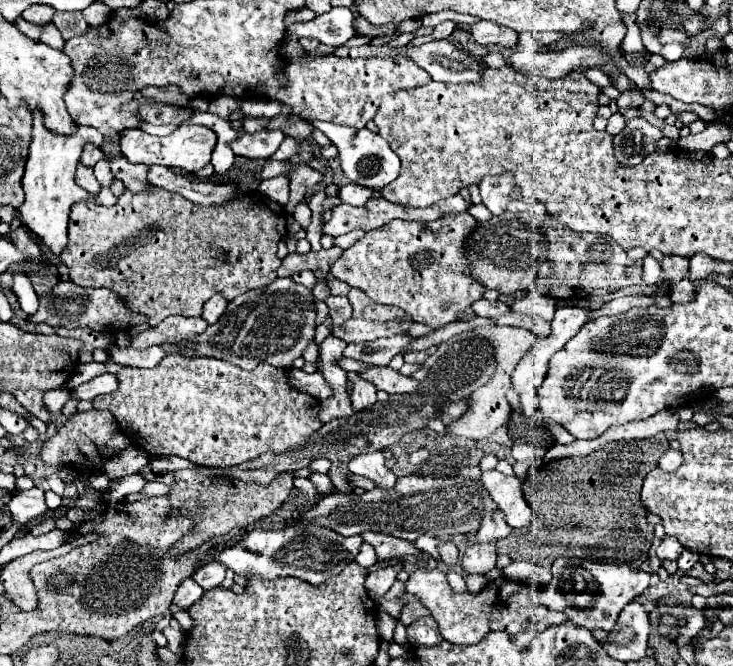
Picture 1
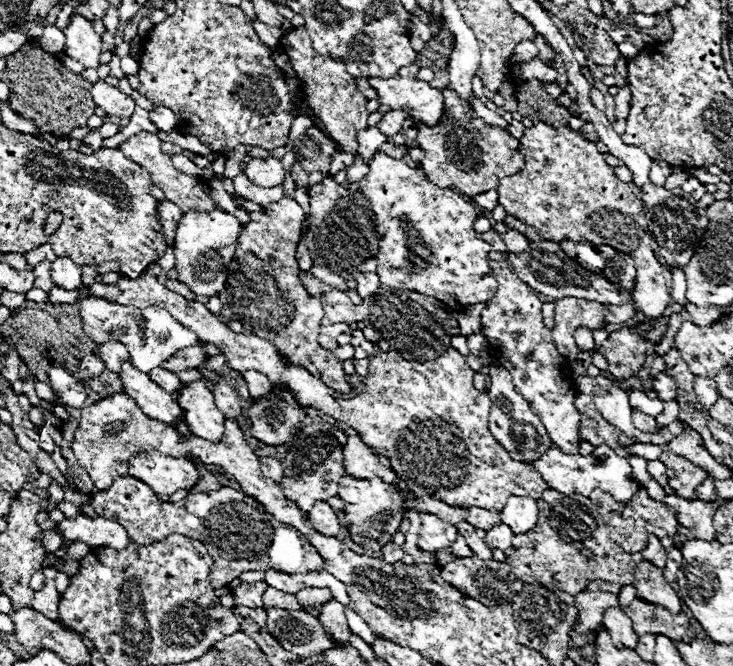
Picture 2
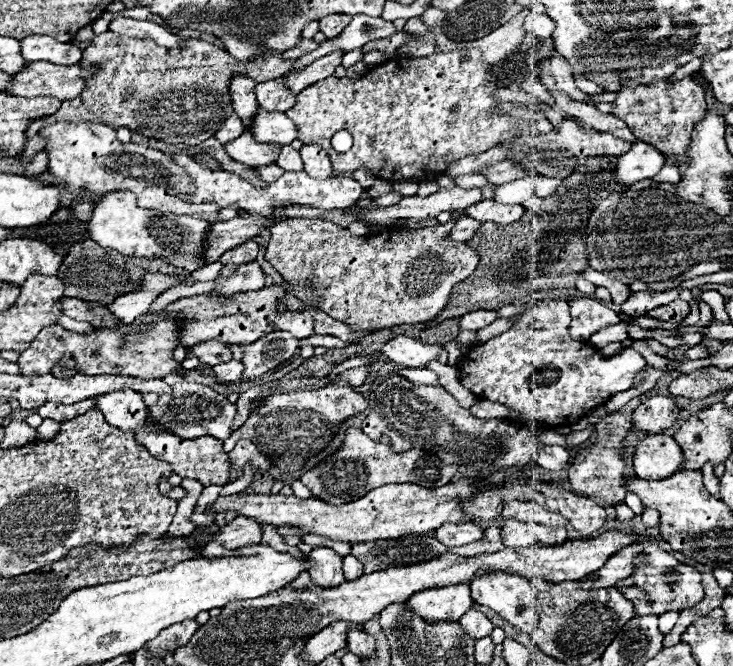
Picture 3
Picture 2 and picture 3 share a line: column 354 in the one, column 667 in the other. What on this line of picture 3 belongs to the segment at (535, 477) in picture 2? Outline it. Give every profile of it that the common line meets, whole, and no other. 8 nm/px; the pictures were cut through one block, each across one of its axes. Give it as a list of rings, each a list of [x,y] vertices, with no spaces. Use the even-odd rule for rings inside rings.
[[[654,396],[644,400],[632,412],[632,428],[644,432],[646,436],[656,436],[662,430],[668,430],[678,420],[680,408],[670,396]]]

